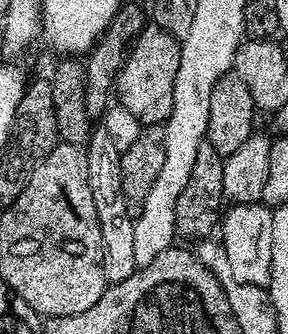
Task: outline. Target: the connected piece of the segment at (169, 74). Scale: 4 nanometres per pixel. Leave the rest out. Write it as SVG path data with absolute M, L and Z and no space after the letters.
M149 23L144 26L142 35L138 35L136 46L128 52L122 71L116 76L114 93L117 98L120 96L119 108L130 111L141 126L156 127L168 120L174 107L174 79L178 79L181 44L181 38Z

